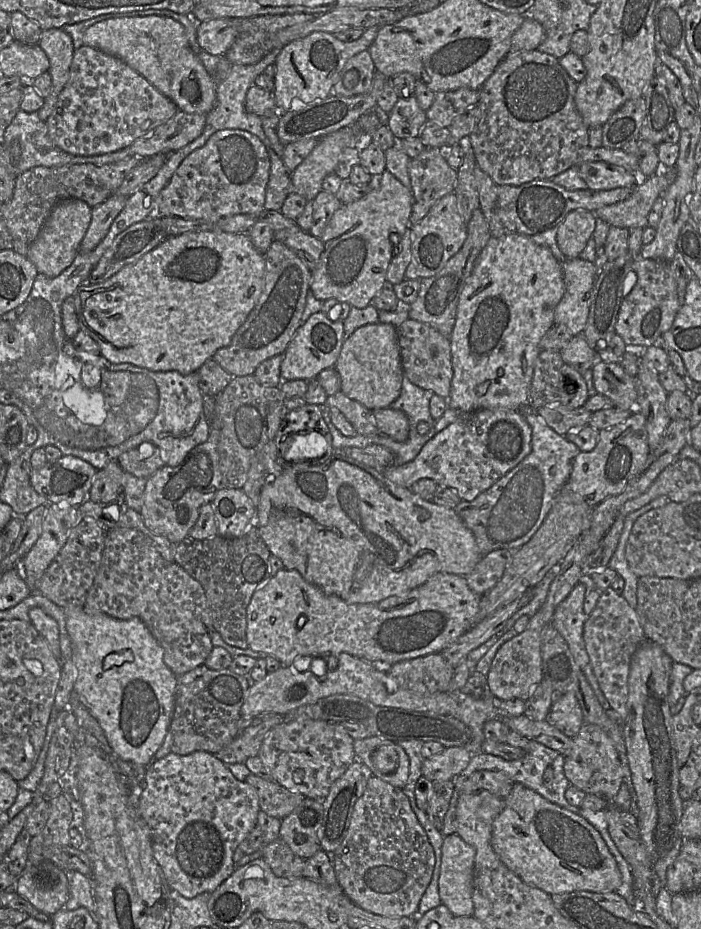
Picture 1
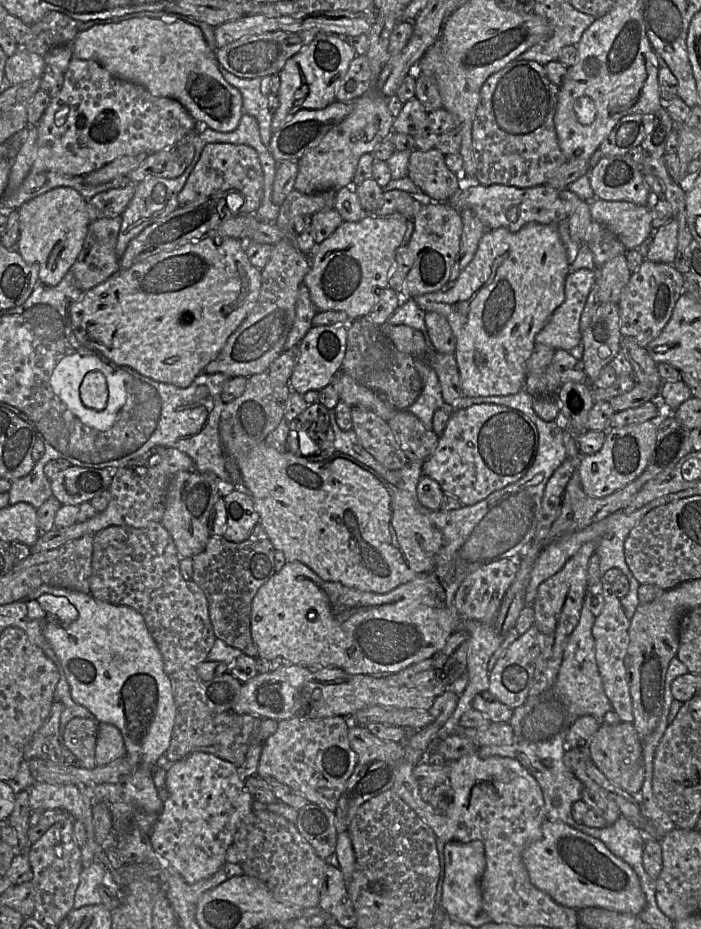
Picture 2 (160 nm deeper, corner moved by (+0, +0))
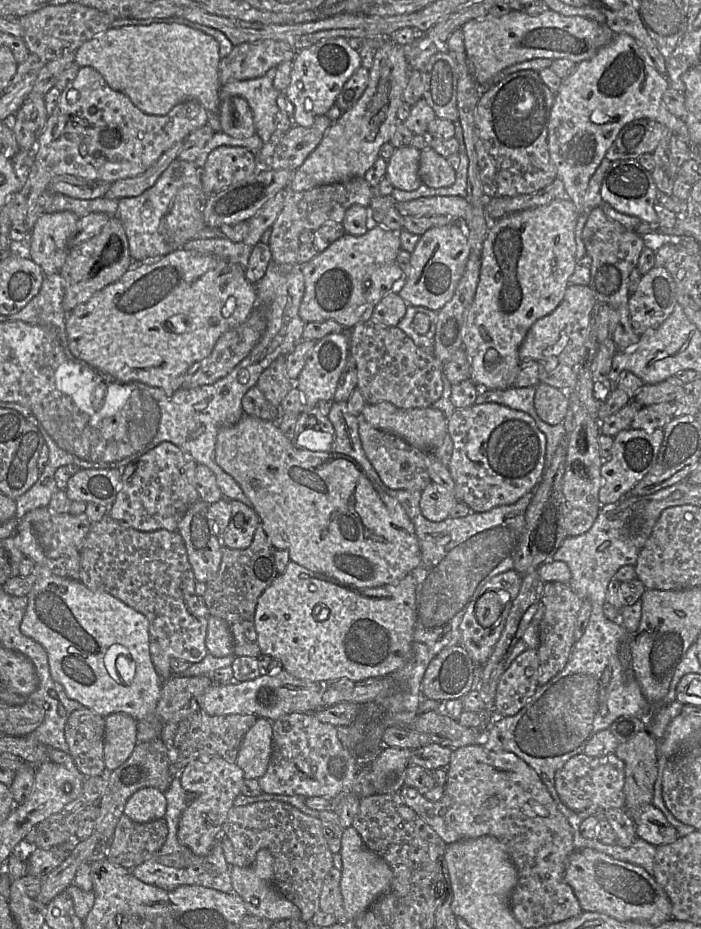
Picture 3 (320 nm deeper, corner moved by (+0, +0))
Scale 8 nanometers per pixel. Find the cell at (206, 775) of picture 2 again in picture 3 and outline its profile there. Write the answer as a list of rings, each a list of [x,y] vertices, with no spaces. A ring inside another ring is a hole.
[[[218,756],[199,758],[187,764],[179,773],[179,779],[188,794],[188,805],[181,815],[177,838],[195,855],[209,854],[223,834],[223,825],[235,798],[241,793],[243,770],[236,763],[229,763]]]

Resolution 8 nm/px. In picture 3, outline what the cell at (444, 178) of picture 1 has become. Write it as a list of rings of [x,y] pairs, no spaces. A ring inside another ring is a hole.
[[[432,147],[420,153],[419,175],[422,183],[430,188],[450,187],[456,181],[456,171],[447,158],[442,157]]]

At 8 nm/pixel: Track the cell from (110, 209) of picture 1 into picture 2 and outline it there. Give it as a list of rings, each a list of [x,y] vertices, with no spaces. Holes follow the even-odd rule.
[[[121,216],[91,221],[83,246],[69,269],[83,293],[101,284],[120,270],[116,254]]]

